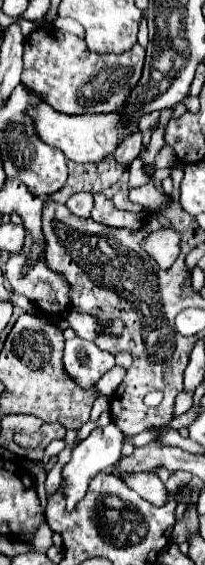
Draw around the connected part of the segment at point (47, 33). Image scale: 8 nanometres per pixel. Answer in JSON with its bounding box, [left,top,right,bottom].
[22,29,144,113]

